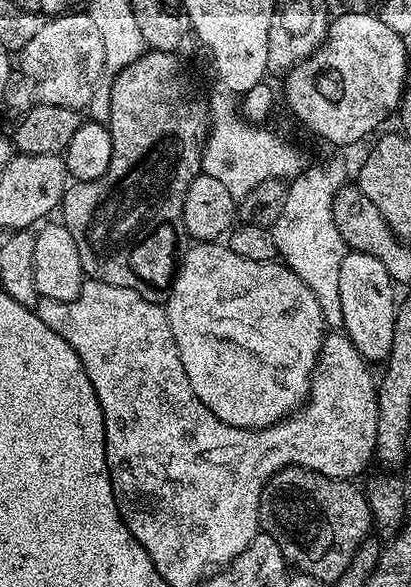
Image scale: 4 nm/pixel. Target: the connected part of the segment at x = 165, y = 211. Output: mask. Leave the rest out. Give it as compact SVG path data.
M147 51L142 54L136 63L124 67L120 72L113 74L112 83L109 82L110 90L110 119L108 128L110 138L112 138L112 159L108 163L108 171L100 175L100 179L91 181L74 181L67 184L66 191L62 195L60 202L60 221L66 225L68 231L72 233L72 238L76 241L76 248L80 255L82 272L89 280L108 283L112 287L128 287L129 289L141 290L142 281L129 269L128 260L125 254L126 248L133 244L140 236L145 236L146 229L154 229L162 217L170 217L170 213L182 213L184 195L192 183L192 179L202 172L202 151L204 148L204 138L208 132L208 121L206 125L206 113L202 110L200 102L194 98L194 93L190 90L190 81L186 78L186 73L182 70L182 65L177 61L174 53L159 53L157 51Z

